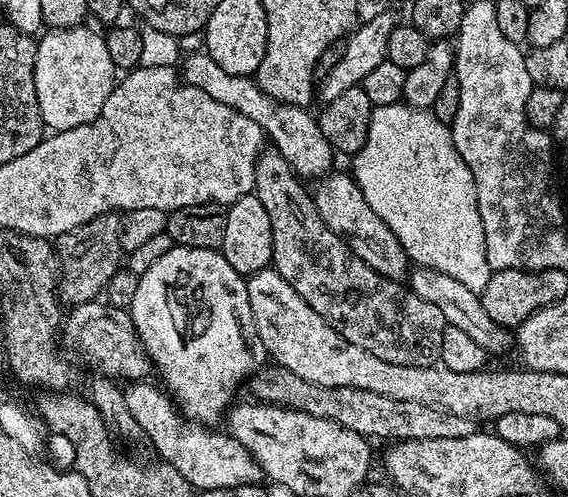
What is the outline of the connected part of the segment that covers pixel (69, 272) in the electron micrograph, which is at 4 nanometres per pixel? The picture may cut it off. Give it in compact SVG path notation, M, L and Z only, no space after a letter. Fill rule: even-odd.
M116 212L94 216L94 220L86 220L86 224L78 224L78 228L55 239L54 246L60 260L58 297L61 303L74 307L94 302L107 291L112 277L122 269L125 257L122 248L123 223L123 217Z

